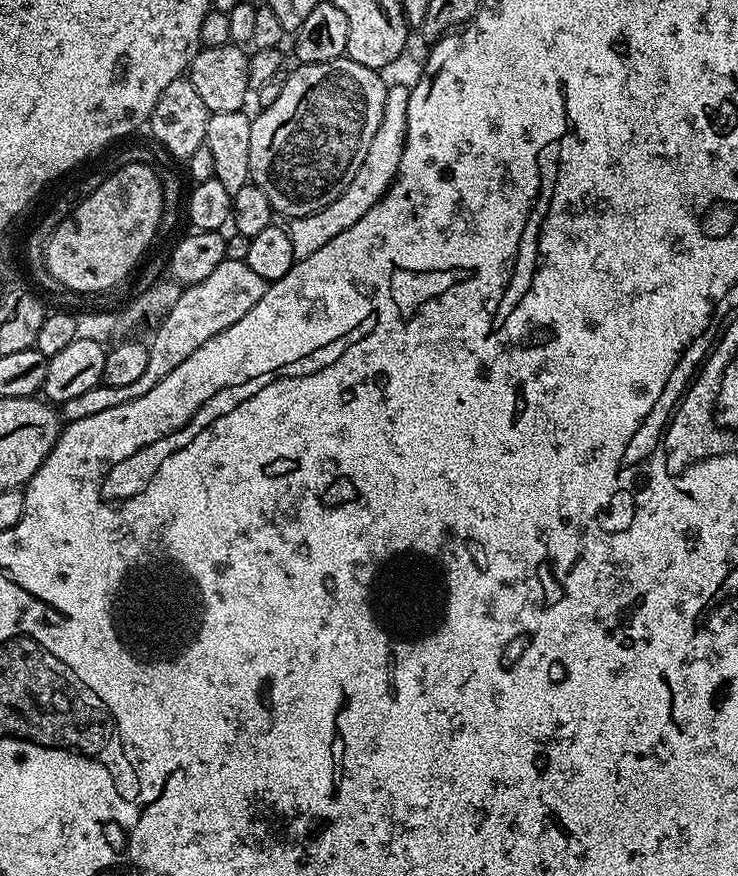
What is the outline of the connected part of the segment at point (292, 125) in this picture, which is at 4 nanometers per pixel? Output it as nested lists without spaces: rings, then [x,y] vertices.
[[[347,58],[318,62],[317,64],[300,64],[296,66],[296,69],[291,69],[288,72],[286,82],[282,86],[282,94],[278,94],[278,99],[275,102],[270,102],[270,106],[260,108],[257,111],[258,114],[255,113],[252,116],[252,125],[250,126],[251,183],[260,187],[262,193],[266,194],[273,213],[280,215],[281,212],[284,218],[309,216],[326,206],[330,206],[330,202],[337,200],[342,194],[342,190],[346,190],[346,186],[350,186],[350,181],[354,178],[354,174],[358,174],[358,166],[362,166],[362,161],[366,158],[366,150],[374,139],[374,133],[378,131],[378,122],[382,122],[382,106],[386,106],[388,84],[380,76],[383,75],[377,69],[367,68]]]

